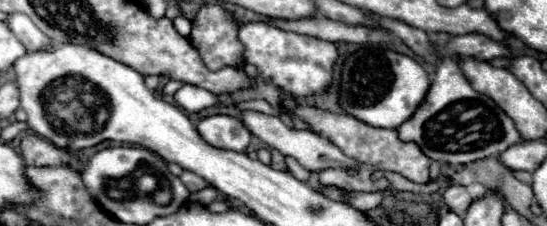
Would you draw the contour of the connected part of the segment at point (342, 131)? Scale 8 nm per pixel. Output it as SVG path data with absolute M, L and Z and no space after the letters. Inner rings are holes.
M285 96L281 106L291 116L297 116L299 120L303 120L311 132L327 138L331 144L335 144L339 150L343 150L343 154L347 154L349 158L355 158L359 162L359 176L361 176L361 172L399 172L401 176L405 176L411 182L419 182L419 184L429 182L431 160L419 150L417 144L401 142L397 138L395 130L373 128L373 126L367 126L365 122L359 122L353 116L333 114L333 112L319 110L313 106L299 106L295 102L295 98L291 98L291 96Z

